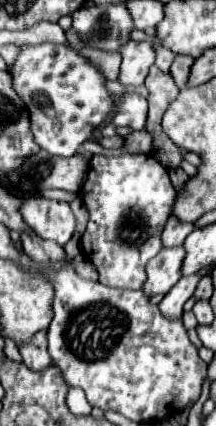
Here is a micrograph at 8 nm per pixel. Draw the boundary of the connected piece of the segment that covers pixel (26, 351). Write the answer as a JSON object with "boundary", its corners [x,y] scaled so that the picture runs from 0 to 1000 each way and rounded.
{"boundary":[[[176,784],[139,812],[93,812],[93,831],[139,869],[213,869],[241,854],[213,826],[213,784]]]}

